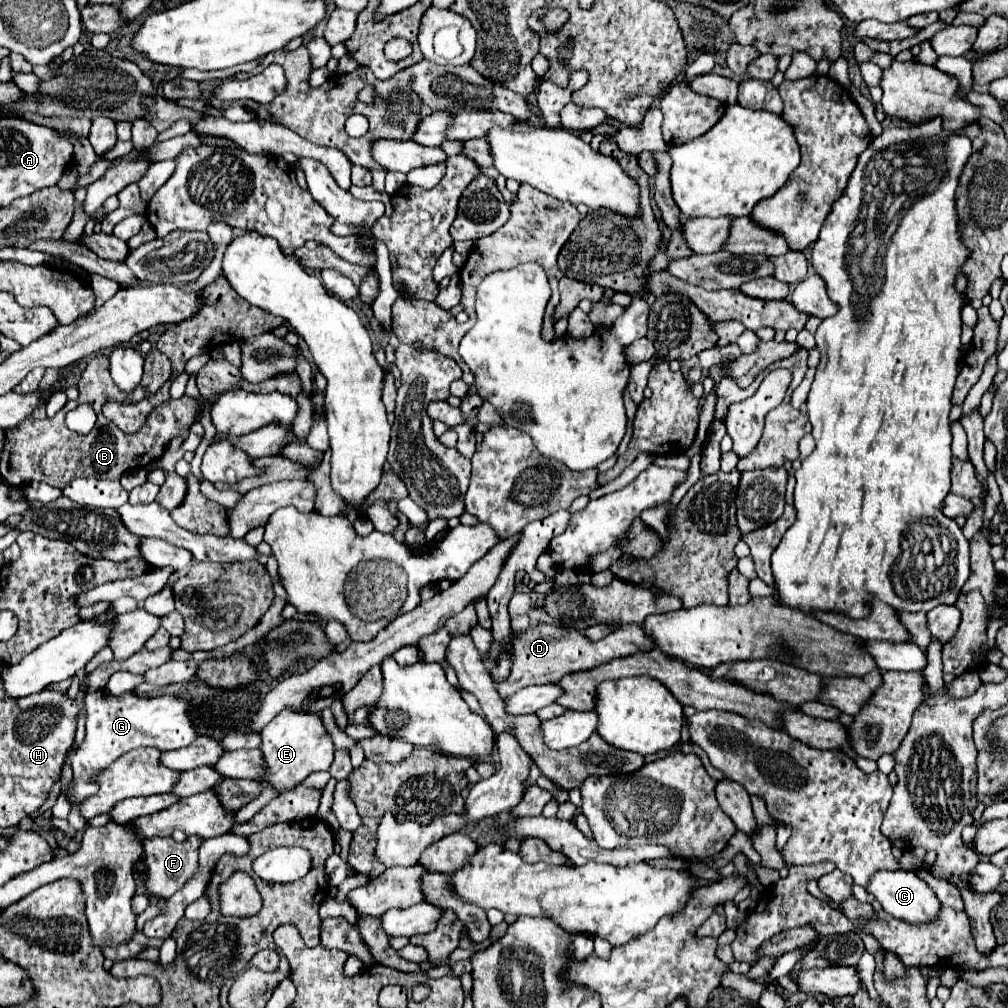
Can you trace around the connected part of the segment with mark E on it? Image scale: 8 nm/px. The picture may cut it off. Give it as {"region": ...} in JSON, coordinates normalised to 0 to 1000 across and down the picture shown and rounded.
{"region":[[[284,703],[272,715],[268,715],[264,723],[258,725],[258,731],[260,731],[258,745],[262,749],[262,761],[264,761],[264,767],[258,777],[262,781],[272,781],[276,789],[294,783],[308,767],[325,765],[325,761],[329,759],[331,739],[317,715],[317,709],[292,707]]]}

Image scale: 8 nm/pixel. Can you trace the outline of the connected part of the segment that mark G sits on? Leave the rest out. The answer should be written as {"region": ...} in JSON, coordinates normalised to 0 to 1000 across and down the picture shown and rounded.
{"region":[[[93,686],[85,689],[85,701],[87,701],[85,733],[71,749],[71,755],[69,755],[74,780],[66,791],[71,802],[67,814],[73,822],[85,820],[85,814],[77,809],[75,799],[96,787],[98,781],[91,772],[97,769],[97,765],[101,765],[119,749],[131,743],[155,741],[159,745],[169,745],[169,743],[179,743],[183,739],[188,739],[196,731],[188,711],[185,709],[187,697],[173,689],[161,689],[161,691],[149,693],[149,691],[137,691],[133,688],[111,689],[105,686]]]}

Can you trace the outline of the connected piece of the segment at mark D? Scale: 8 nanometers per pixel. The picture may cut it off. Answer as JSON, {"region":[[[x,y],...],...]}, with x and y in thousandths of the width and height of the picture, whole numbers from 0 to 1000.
{"region":[[[538,618],[534,622],[524,622],[522,626],[508,626],[508,628],[510,628],[510,660],[506,672],[502,672],[502,676],[492,680],[492,686],[498,693],[524,680],[552,678],[556,672],[563,668],[581,666],[611,652],[621,652],[633,646],[649,644],[649,638],[639,630],[639,626],[633,620],[619,620],[595,636],[585,636],[579,628],[571,624],[552,622],[546,618]]]}

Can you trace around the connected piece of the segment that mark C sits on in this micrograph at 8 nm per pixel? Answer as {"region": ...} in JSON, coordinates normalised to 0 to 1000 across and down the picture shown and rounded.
{"region":[[[871,864],[863,872],[863,878],[859,878],[859,884],[869,890],[869,894],[875,898],[879,906],[891,912],[899,912],[903,916],[921,916],[923,912],[931,910],[933,894],[927,888],[927,884],[915,874],[911,868],[903,864]]]}

